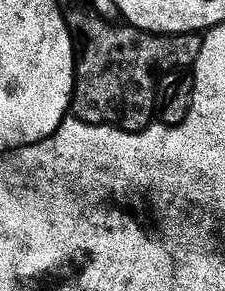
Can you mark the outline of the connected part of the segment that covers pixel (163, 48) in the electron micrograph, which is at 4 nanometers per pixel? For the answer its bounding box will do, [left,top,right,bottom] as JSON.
[73,17,202,133]

